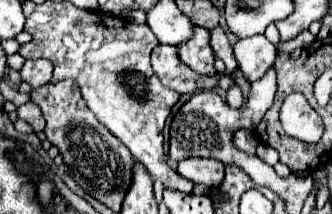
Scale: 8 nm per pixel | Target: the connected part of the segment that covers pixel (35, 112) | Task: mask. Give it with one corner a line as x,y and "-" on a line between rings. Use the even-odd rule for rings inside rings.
34,102
22,104
18,108
18,118
24,118
32,128
44,128
44,118
42,118
40,106
36,106

